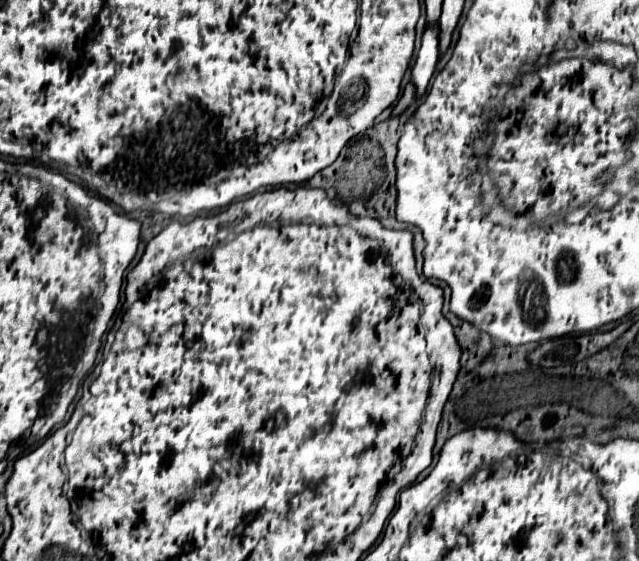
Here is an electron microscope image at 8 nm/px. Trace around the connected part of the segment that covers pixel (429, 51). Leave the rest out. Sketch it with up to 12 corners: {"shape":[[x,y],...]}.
{"shape":[[437,26],[427,28],[417,52],[411,84],[415,100],[425,94],[439,58]]}

